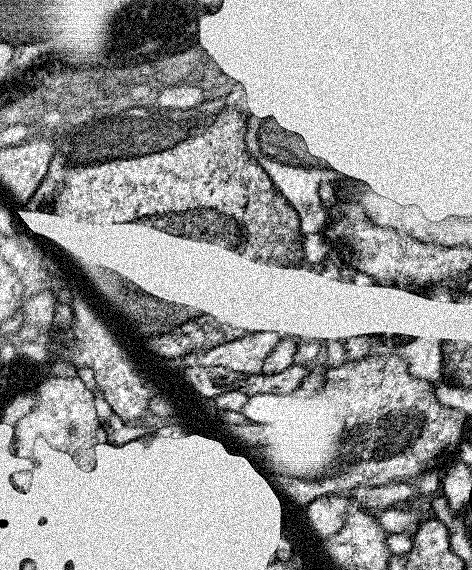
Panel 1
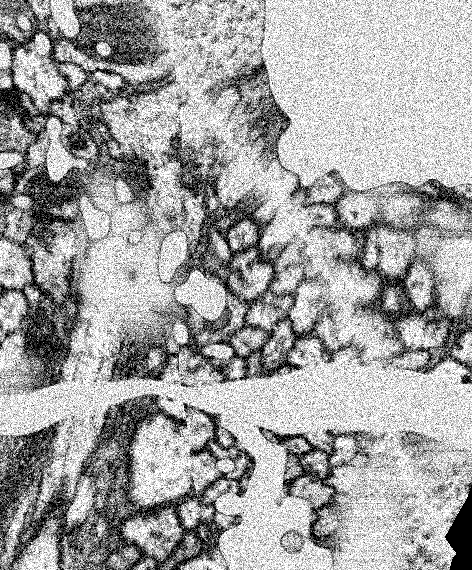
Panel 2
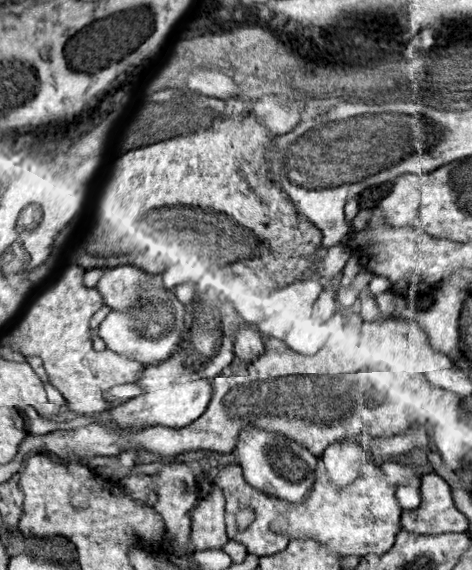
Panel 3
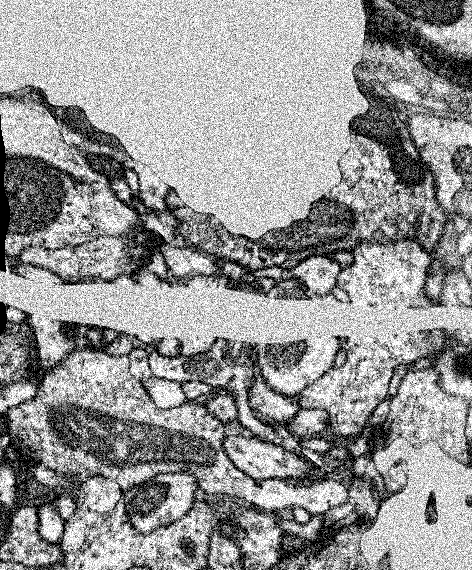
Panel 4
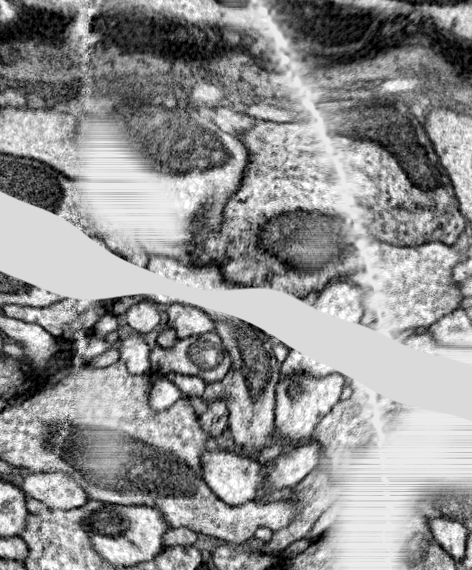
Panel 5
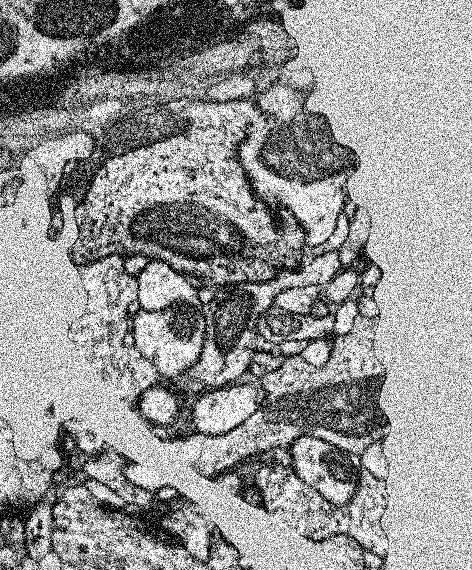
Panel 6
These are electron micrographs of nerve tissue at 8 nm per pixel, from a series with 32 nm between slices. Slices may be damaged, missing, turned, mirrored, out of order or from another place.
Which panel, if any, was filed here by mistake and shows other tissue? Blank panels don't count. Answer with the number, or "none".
2

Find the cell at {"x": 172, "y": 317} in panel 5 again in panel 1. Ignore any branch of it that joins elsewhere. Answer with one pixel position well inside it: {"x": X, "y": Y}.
{"x": 241, "y": 357}

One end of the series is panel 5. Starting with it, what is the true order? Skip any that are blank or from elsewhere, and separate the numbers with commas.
5, 6, 4, 3, 1

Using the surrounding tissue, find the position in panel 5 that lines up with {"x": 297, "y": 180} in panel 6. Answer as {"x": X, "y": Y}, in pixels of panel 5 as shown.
{"x": 193, "y": 171}

